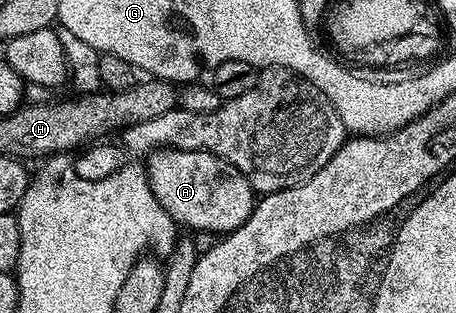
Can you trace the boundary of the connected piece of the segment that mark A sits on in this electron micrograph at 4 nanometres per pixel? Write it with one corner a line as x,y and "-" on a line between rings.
156,149
146,158
145,168
153,195
157,195
161,207
165,207
176,226
226,235
241,227
255,210
257,194
249,179
233,163
209,151

